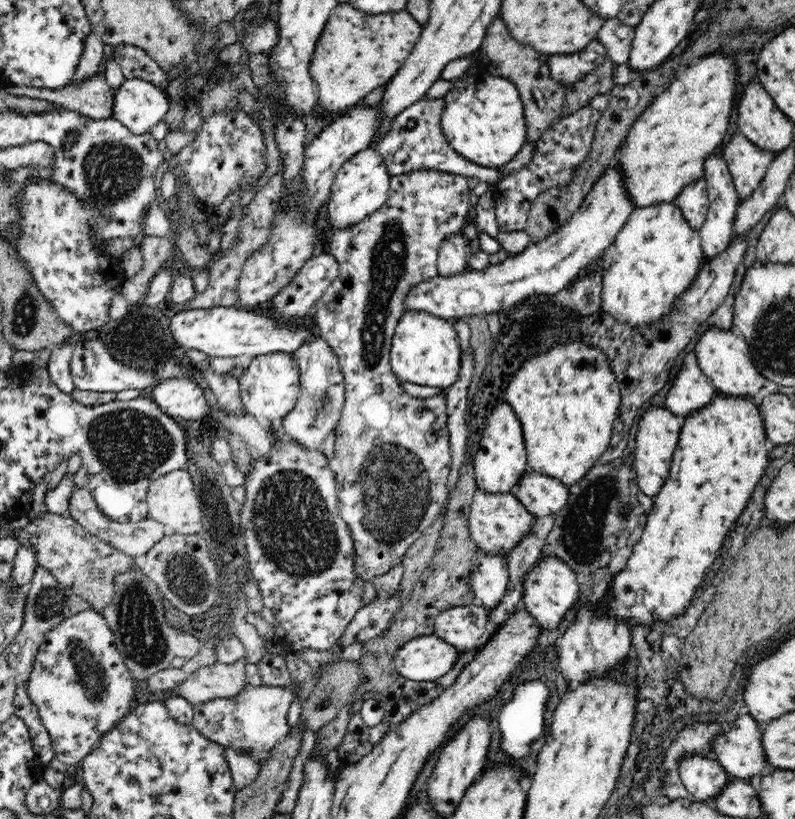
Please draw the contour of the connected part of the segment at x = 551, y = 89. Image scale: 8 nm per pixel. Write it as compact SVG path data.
M500 16L488 26L479 52L482 54L480 61L485 62L488 68L487 75L507 78L517 86L523 102L527 142L537 141L552 123L560 119L565 105L566 89L550 76L550 69L546 65L548 55L514 40Z

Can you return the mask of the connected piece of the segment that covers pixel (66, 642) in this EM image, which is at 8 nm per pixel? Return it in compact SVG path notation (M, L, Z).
M92 609L74 614L44 634L25 686L50 735L55 757L64 762L73 775L81 760L99 745L102 737L130 714L138 689L138 683L116 649L114 633L103 613Z

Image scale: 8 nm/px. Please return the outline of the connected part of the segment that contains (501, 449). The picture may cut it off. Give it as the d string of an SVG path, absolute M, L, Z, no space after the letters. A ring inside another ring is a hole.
M500 403L489 416L484 428L484 436L479 442L480 448L473 456L474 480L477 489L488 494L506 494L516 486L530 469L527 466L527 452L523 431L508 403Z

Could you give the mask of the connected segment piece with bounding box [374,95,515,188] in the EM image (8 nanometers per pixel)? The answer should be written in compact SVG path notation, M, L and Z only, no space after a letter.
M422 96L420 100L402 110L390 124L390 130L377 140L374 146L380 155L386 159L388 172L394 174L408 174L414 170L440 170L452 174L460 174L462 177L478 178L480 181L493 188L501 183L506 177L512 176L515 172L507 175L498 169L491 169L470 162L454 150L446 140L442 132L441 116L444 112L445 97L428 98Z

